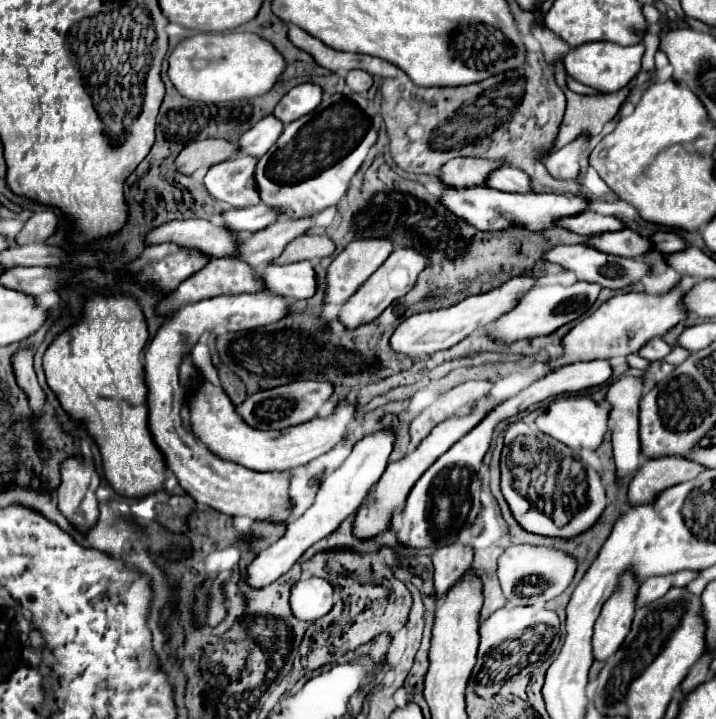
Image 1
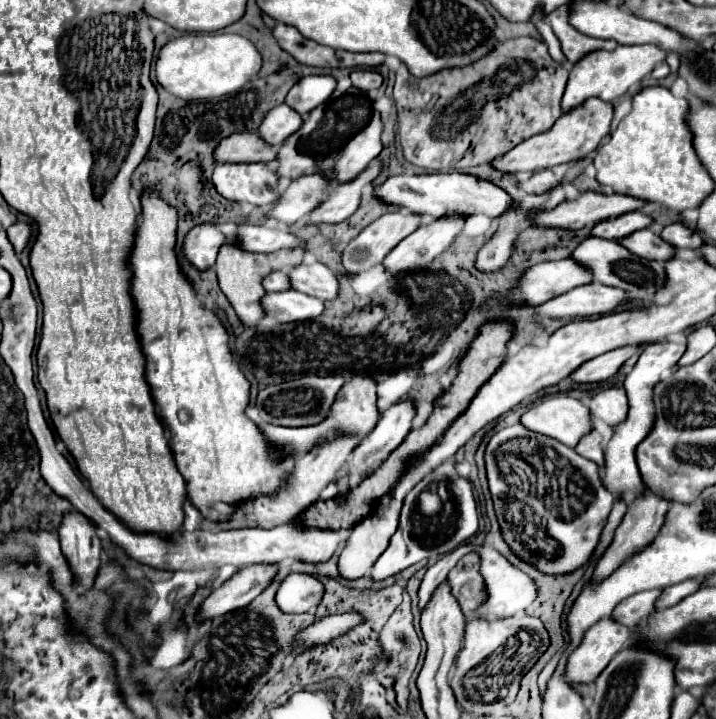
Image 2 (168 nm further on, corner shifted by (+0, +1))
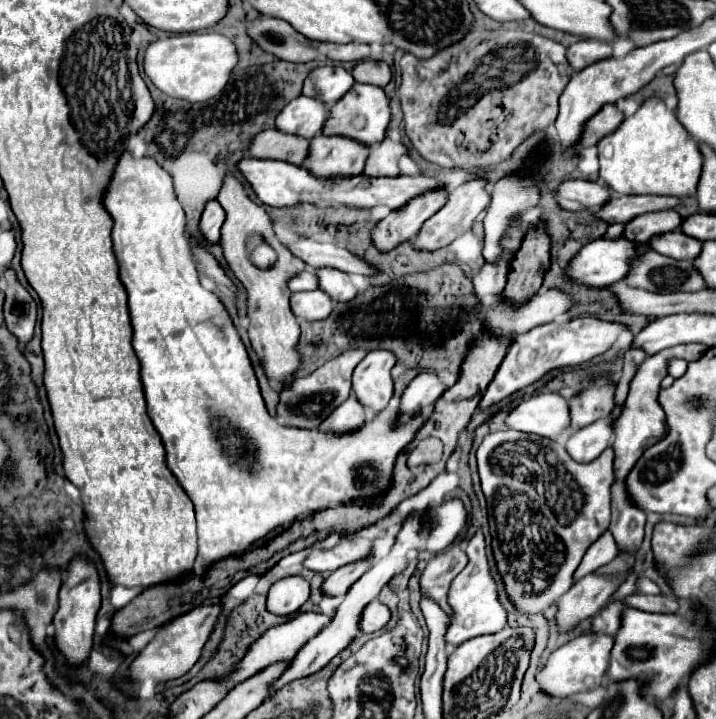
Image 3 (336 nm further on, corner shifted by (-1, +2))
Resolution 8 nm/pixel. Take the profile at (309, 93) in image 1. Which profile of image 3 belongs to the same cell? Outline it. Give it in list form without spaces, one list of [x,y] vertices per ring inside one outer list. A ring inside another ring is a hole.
[[[317,67],[305,79],[303,95],[317,97],[321,103],[331,107],[351,89],[353,83],[355,79],[343,67]]]

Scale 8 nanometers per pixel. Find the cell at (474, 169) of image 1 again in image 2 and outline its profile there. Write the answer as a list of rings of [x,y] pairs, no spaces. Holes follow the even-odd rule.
[[[590,98],[582,106],[560,116],[558,122],[548,132],[542,132],[542,134],[536,134],[536,136],[524,140],[522,144],[512,148],[510,154],[494,160],[492,166],[502,172],[516,174],[516,172],[546,170],[546,168],[554,168],[558,164],[568,164],[568,162],[580,160],[598,148],[600,140],[610,132],[610,124],[612,124],[612,104],[604,102],[600,98]]]

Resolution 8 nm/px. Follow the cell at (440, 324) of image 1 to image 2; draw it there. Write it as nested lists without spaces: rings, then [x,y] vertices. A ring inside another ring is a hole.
[[[574,258],[542,262],[524,274],[520,286],[508,294],[508,300],[538,306],[560,296],[562,292],[590,284],[592,280],[592,270]]]

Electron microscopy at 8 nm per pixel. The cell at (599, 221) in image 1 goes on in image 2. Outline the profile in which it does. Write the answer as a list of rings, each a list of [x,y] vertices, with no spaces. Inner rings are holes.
[[[628,212],[614,220],[604,220],[602,224],[596,224],[592,228],[592,234],[608,238],[608,240],[620,240],[620,238],[634,234],[636,230],[644,230],[644,228],[652,226],[652,222],[654,220],[642,212]]]

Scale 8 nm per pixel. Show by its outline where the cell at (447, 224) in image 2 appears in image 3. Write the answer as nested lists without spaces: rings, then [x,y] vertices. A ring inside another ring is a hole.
[[[477,179],[477,181],[469,181],[459,185],[457,189],[449,191],[447,195],[447,203],[445,207],[441,207],[437,211],[437,215],[433,215],[431,219],[427,219],[423,223],[423,227],[419,229],[419,235],[415,235],[415,239],[411,239],[411,247],[417,251],[437,251],[445,245],[449,245],[453,239],[457,239],[459,235],[467,233],[475,221],[475,217],[489,205],[489,195],[485,191],[485,181]]]

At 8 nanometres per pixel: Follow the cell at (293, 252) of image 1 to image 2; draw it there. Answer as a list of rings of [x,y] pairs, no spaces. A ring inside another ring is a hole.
[[[230,234],[226,238],[226,242],[222,244],[222,248],[218,252],[216,274],[218,274],[218,282],[220,282],[222,292],[226,294],[230,304],[234,306],[242,324],[256,326],[258,320],[264,316],[264,308],[260,304],[260,300],[266,296],[266,290],[262,286],[264,276],[268,276],[270,272],[276,272],[276,270],[296,268],[298,264],[302,264],[302,256],[304,256],[304,250],[278,250],[278,252],[272,252],[272,254],[254,254],[254,252],[240,250],[234,234]]]

